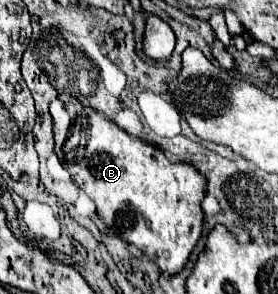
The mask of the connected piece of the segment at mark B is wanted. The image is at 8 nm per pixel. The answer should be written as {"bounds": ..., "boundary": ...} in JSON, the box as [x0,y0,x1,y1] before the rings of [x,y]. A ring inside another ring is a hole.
{"bounds":[51,101,207,273],"boundary":[[[53,101],[51,117],[55,153],[79,189],[91,197],[103,223],[125,243],[147,253],[163,273],[179,273],[203,229],[201,199],[207,183],[203,175],[197,175],[187,163],[171,163],[163,151],[157,159],[155,145],[125,133],[113,121],[77,101]]]}

